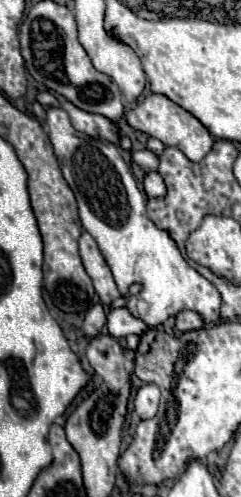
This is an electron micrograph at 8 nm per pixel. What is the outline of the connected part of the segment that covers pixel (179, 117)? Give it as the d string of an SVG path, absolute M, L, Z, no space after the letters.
M162 94L146 96L142 102L138 102L138 106L134 110L130 110L126 114L126 120L132 128L158 138L164 146L178 148L192 162L202 162L214 144L214 138L210 136L210 132L190 112L186 112L184 108L180 108L176 102L172 102L170 98L166 98Z

